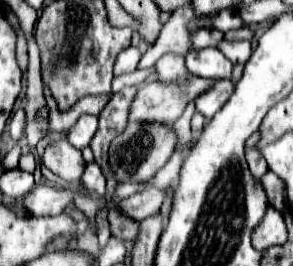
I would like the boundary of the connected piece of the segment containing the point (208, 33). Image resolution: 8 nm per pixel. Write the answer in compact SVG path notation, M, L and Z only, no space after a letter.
M201 29L197 35L193 35L193 49L213 47L223 39L223 33L217 29Z

